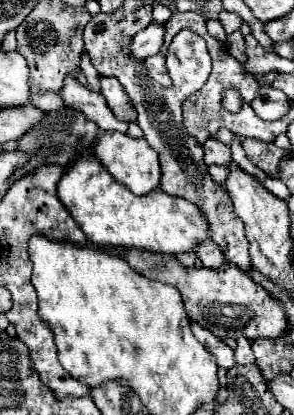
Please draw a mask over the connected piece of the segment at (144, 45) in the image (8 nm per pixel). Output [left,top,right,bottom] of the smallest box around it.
[130,21,164,59]

